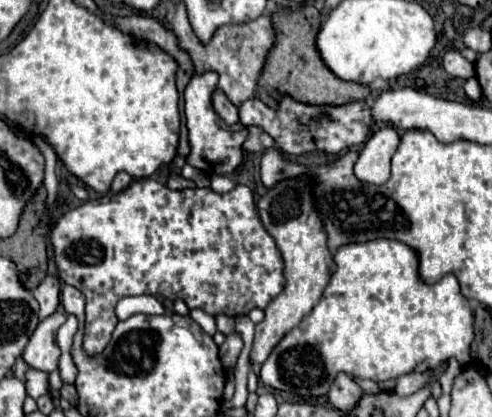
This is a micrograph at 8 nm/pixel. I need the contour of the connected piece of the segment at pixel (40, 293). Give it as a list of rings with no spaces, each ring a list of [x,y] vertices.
[[[46,277],[34,291],[32,291],[34,299],[40,303],[40,319],[46,319],[48,315],[52,315],[60,303],[60,281],[58,277]]]

